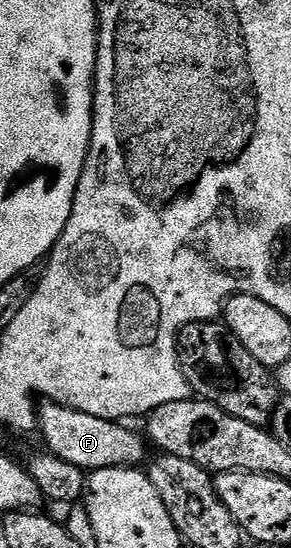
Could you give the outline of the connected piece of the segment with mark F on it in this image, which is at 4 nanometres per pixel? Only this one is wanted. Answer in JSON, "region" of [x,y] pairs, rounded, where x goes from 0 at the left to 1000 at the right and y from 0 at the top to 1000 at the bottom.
{"region":[[[158,734],[131,752],[131,781],[144,786],[144,803],[158,808],[155,823],[168,830],[206,836],[247,850],[316,863],[361,854],[450,854],[488,838],[498,841],[509,810],[485,794],[433,781],[430,772],[330,763],[316,755],[265,752],[244,745],[216,745],[206,737]]]}

